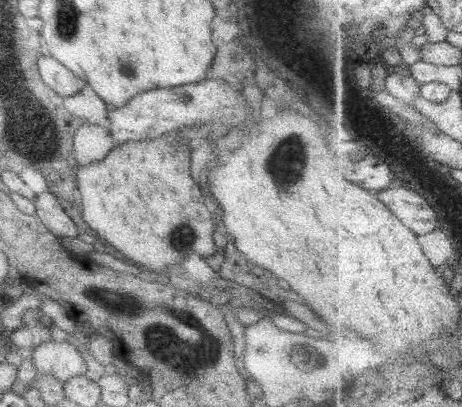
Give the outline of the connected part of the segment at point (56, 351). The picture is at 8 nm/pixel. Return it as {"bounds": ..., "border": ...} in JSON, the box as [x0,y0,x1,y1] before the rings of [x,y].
{"bounds":[31,340,86,383],"border":[[[65,340],[49,341],[33,347],[31,364],[36,371],[35,379],[49,373],[56,381],[66,383],[71,377],[83,375],[86,364],[80,354]]]}

